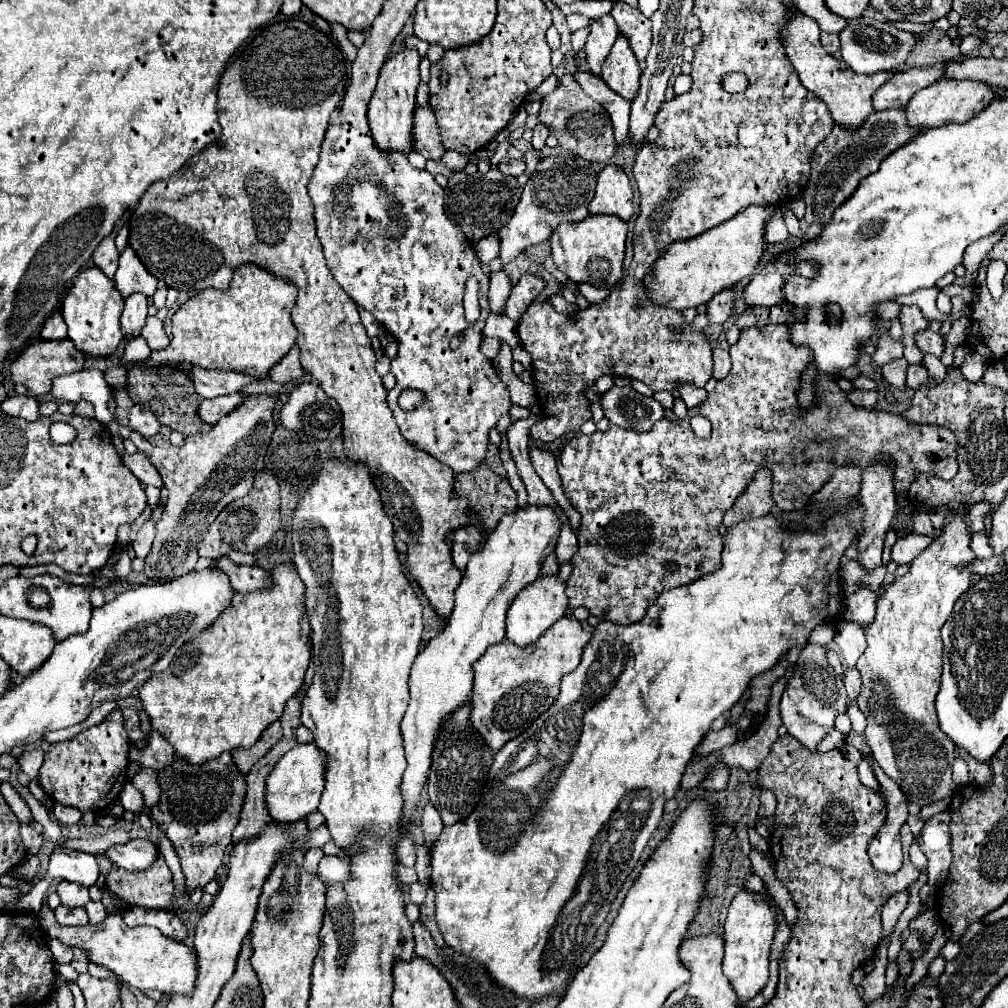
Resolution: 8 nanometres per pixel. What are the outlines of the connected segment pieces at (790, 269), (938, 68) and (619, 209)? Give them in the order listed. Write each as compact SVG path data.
M782 258L772 260L744 288L744 300L752 308L774 306L774 304L784 300L782 288L786 284L788 276L798 274L798 276L804 276L804 278L812 278L812 276L816 276L816 268L818 268L816 262L796 262L794 266L790 266L790 264L782 262Z
M944 62L926 66L926 68L910 68L906 72L896 72L884 86L874 94L874 110L888 108L906 108L908 100L920 88L938 82L944 78Z
M606 166L598 174L596 194L590 202L590 214L618 216L620 220L628 222L632 212L632 188L628 176L620 166Z

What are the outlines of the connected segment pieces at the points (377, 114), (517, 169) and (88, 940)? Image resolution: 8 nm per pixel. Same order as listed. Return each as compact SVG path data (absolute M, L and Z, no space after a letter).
M402 48L400 52L392 54L380 70L376 90L368 104L368 122L372 136L382 152L398 150L398 152L412 152L412 116L416 108L416 86L420 84L418 74L420 54L416 50Z
M504 158L500 160L498 164L498 170L504 172L506 176L520 176L524 170L526 170L526 162L524 160L510 160L510 158Z
M52 912L42 918L42 930L70 948L82 950L90 962L114 972L126 986L136 990L158 990L162 994L190 994L196 982L194 948L174 942L152 926L128 928L120 914L106 916L100 924L58 926Z

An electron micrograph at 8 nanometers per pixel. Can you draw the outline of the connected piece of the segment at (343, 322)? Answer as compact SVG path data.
M296 18L264 28L238 54L240 56L226 68L218 88L218 116L222 124L218 142L206 146L170 180L148 186L130 216L128 246L132 246L140 262L156 280L174 290L226 290L242 264L256 264L276 278L298 286L296 304L290 314L298 328L296 344L300 348L300 362L304 362L306 372L310 372L320 388L342 408L346 456L350 462L364 462L370 468L384 502L384 512L392 518L396 536L408 544L406 568L436 614L446 620L454 608L454 590L462 580L462 572L452 562L448 532L472 524L470 502L456 496L456 474L452 468L440 464L434 456L428 456L428 452L420 452L400 434L394 414L386 404L388 392L374 368L376 356L366 328L360 322L358 306L340 288L326 266L322 244L316 236L314 204L306 188L312 168L318 164L328 120L344 96L344 54L332 38Z

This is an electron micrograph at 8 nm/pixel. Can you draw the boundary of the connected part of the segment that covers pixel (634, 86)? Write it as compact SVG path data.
M618 36L616 44L612 46L610 56L606 58L602 66L600 78L608 84L610 90L620 94L626 100L632 100L638 92L638 80L640 80L640 66L638 60L632 56L628 40L624 36Z

